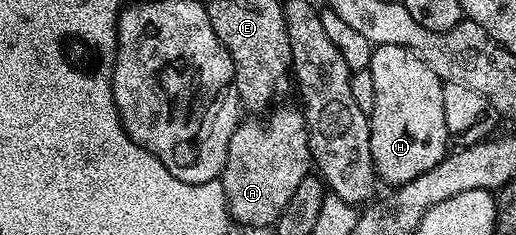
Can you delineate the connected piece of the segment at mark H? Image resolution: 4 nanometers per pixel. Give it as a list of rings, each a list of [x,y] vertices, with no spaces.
[[[396,44],[373,47],[369,70],[375,85],[375,108],[369,114],[371,158],[377,177],[395,188],[428,172],[448,153],[443,81],[420,56]]]

